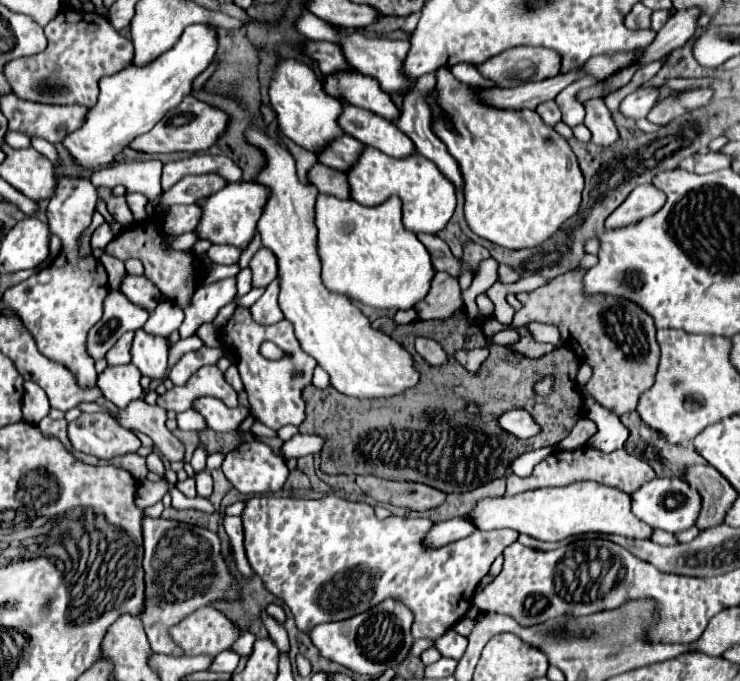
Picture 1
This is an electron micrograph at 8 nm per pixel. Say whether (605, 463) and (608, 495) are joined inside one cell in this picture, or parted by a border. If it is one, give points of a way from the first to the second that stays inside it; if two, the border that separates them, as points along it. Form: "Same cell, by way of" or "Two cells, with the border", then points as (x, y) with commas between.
Two cells, with the border (528, 492), (538, 488), (567, 486), (572, 484), (572, 482), (596, 481), (601, 482), (603, 485), (615, 486), (626, 492), (626, 494), (631, 495)

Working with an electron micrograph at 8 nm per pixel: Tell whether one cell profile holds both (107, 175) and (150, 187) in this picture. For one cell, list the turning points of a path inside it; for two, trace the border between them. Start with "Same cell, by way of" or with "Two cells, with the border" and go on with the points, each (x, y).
Same cell, by way of (128, 174)

